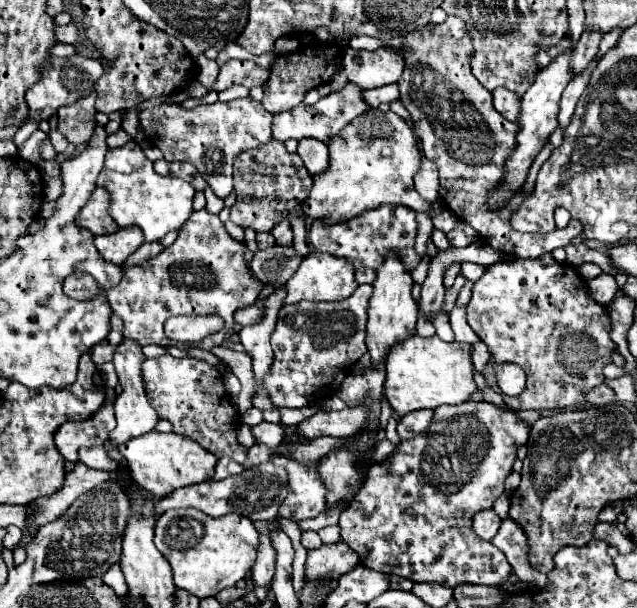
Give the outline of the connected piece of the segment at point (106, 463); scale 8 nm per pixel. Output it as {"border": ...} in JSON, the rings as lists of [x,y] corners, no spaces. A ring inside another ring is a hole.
{"border":[[[95,446],[95,448],[81,448],[79,450],[79,456],[81,456],[81,462],[87,464],[89,468],[95,468],[95,470],[109,470],[109,472],[115,472],[115,468],[119,468],[119,464],[109,458],[109,454],[105,452],[105,446]]]}

